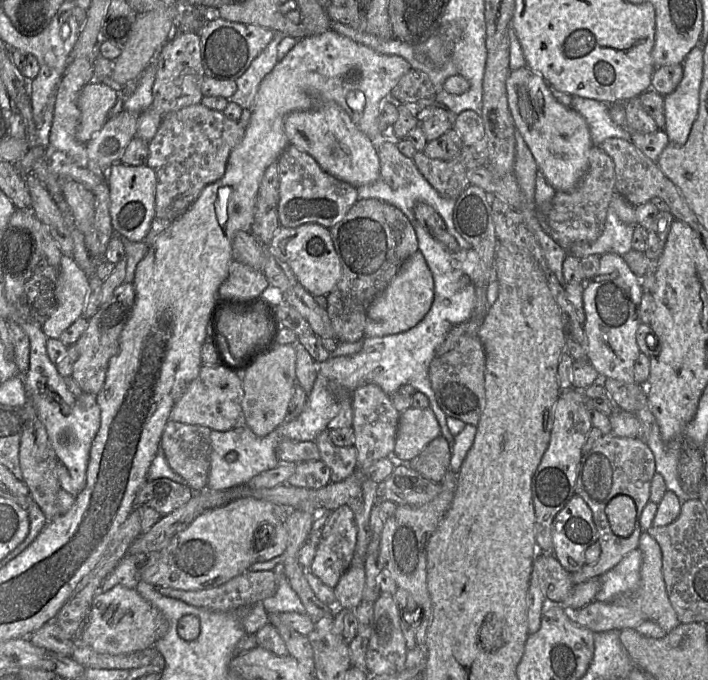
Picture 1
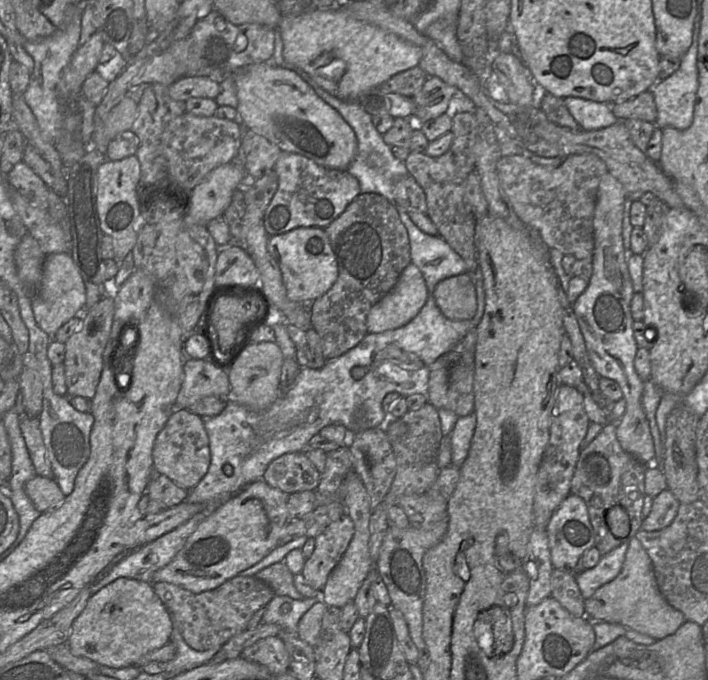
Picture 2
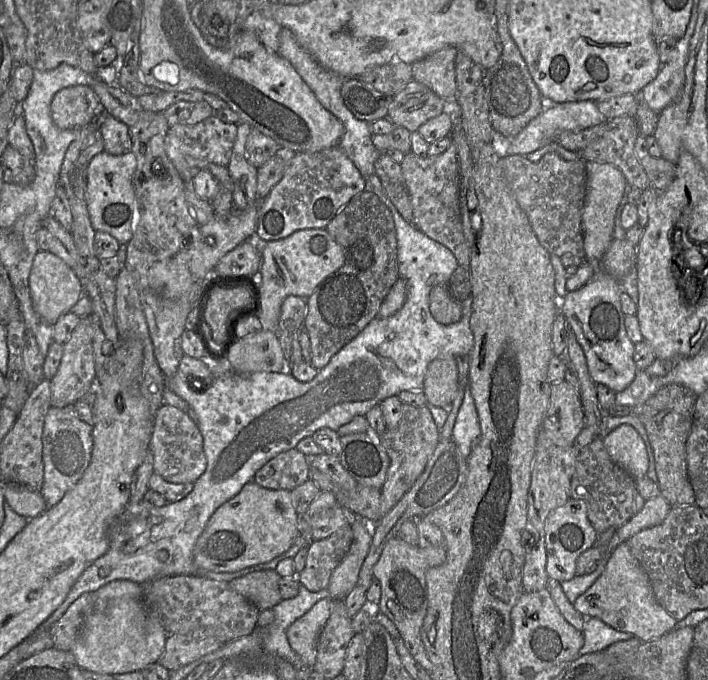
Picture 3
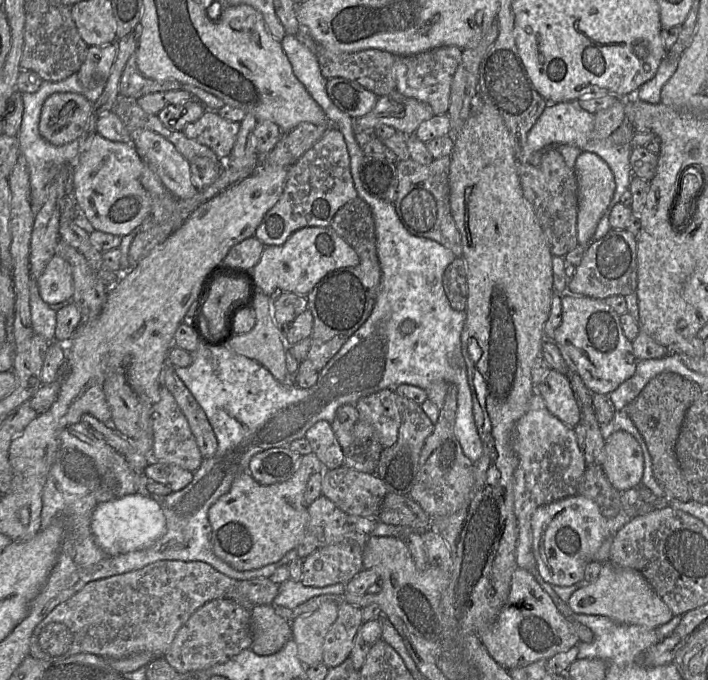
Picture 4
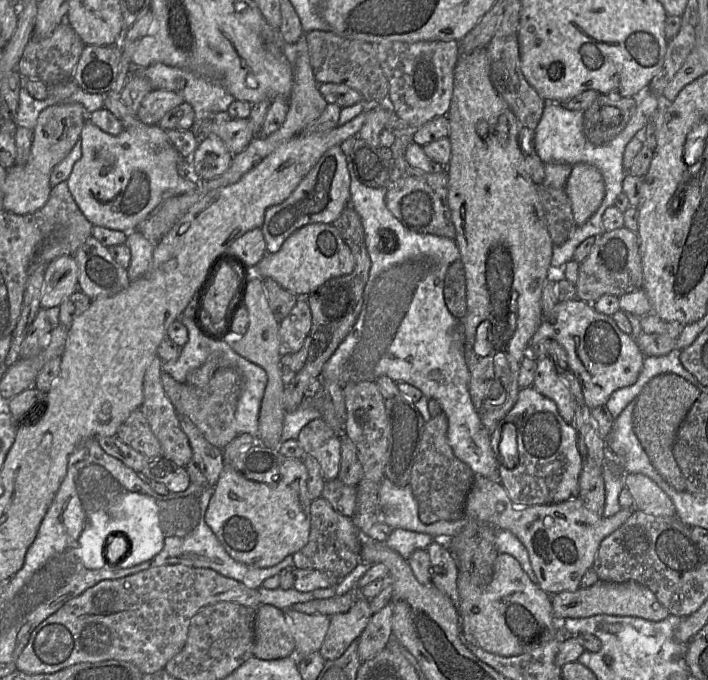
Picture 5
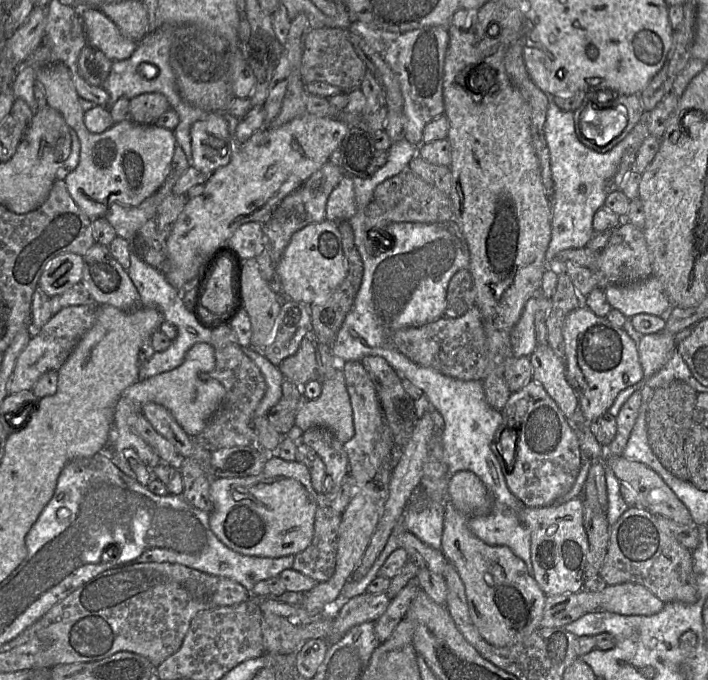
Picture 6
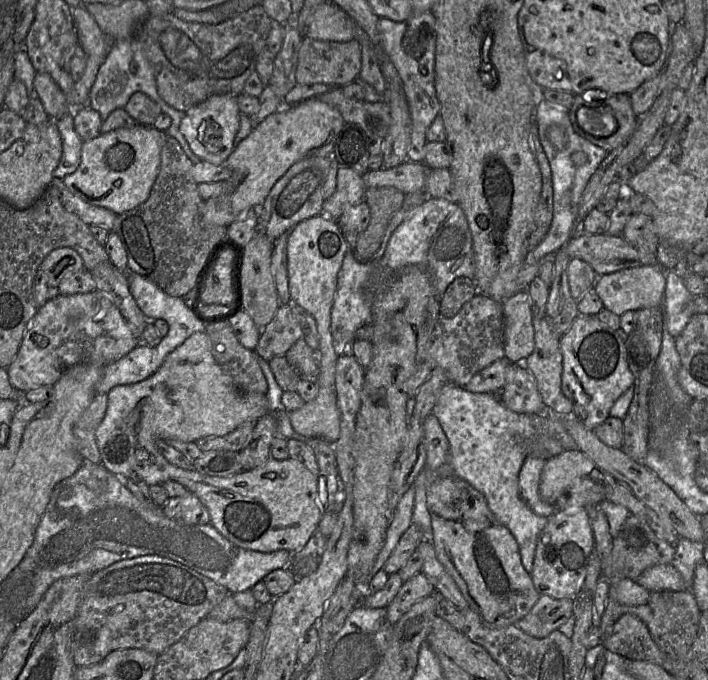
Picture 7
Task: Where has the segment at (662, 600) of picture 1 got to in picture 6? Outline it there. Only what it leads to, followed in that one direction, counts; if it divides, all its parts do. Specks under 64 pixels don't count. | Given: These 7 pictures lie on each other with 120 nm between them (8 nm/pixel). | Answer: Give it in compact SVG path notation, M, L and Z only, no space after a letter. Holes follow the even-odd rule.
M637 583L607 585L599 592L581 589L577 593L546 597L540 628L565 627L581 616L593 612L650 616L659 613L664 604L649 589Z

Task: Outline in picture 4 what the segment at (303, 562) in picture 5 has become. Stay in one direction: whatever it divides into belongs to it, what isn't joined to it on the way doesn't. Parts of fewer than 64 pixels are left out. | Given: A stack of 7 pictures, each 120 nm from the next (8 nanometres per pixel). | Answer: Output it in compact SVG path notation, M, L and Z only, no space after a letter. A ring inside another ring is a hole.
M320 495L308 506L308 515L304 536L296 548L297 557L305 559L314 551L343 540L366 543L368 536L355 531L347 522L348 514L324 495Z

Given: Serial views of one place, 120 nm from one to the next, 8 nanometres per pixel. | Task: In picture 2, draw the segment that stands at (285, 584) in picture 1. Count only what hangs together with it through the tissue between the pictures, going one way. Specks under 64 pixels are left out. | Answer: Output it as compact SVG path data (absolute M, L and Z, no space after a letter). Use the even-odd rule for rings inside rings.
M321 591L315 597L293 599L286 595L275 595L266 605L260 623L278 624L289 635L297 633L298 623L312 605L321 600Z

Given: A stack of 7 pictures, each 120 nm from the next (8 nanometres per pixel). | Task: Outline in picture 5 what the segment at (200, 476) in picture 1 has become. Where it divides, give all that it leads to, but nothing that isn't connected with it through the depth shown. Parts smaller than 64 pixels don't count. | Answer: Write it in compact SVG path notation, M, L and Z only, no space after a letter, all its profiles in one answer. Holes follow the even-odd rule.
M156 355L147 368L143 381L144 400L139 409L145 415L153 434L161 444L162 457L185 467L192 458L192 449L187 435L181 428L178 413L164 391L161 380L162 363L161 358Z

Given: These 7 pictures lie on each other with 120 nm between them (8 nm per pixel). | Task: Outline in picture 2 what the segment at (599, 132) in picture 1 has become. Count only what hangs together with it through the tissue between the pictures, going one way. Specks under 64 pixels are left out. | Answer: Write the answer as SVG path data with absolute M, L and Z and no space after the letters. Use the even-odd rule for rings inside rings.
M574 96L565 97L563 101L582 130L601 129L619 120L613 114L611 104Z

